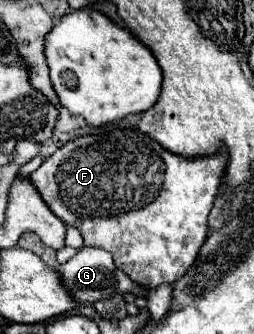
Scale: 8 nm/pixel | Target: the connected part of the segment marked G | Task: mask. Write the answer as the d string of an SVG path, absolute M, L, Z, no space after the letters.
M82 247L68 263L58 267L64 285L70 289L70 293L80 301L80 303L96 303L104 297L110 297L114 293L126 293L132 291L134 295L148 295L146 289L142 289L138 283L128 281L128 275L124 275L112 261L112 255L100 247Z

